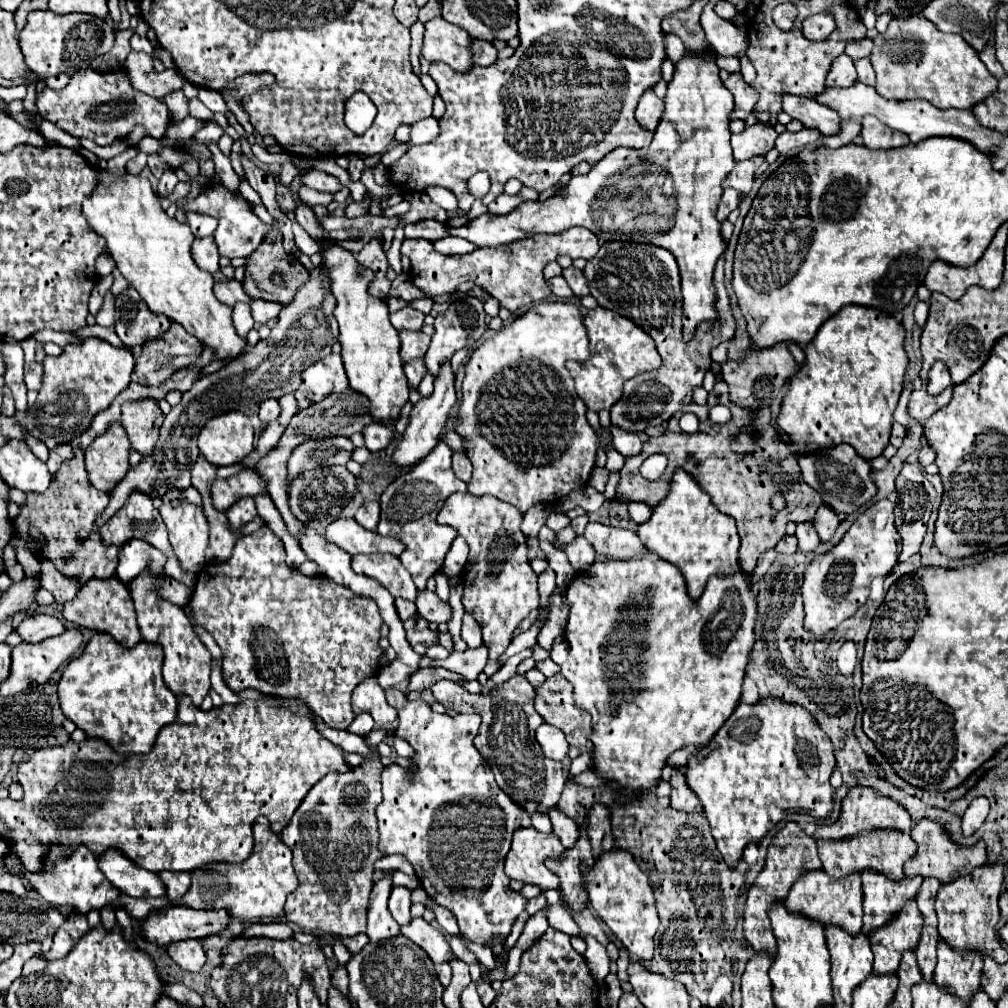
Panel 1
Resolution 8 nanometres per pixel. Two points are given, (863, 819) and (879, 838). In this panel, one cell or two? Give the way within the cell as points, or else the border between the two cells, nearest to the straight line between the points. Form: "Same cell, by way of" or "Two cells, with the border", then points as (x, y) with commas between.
Two cells, with the border (817, 840), (853, 837), (863, 832), (870, 832), (874, 829), (881, 828), (899, 829), (900, 831), (909, 833)

